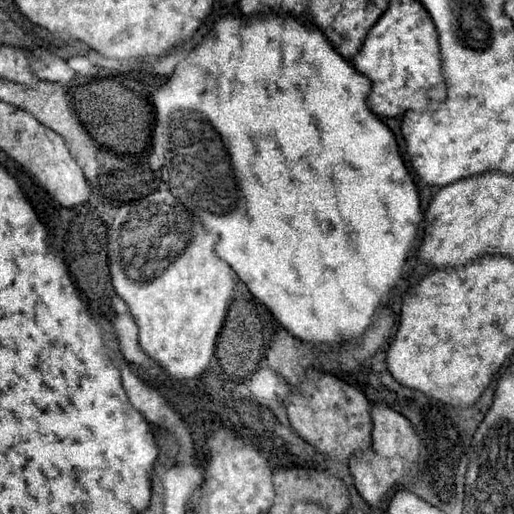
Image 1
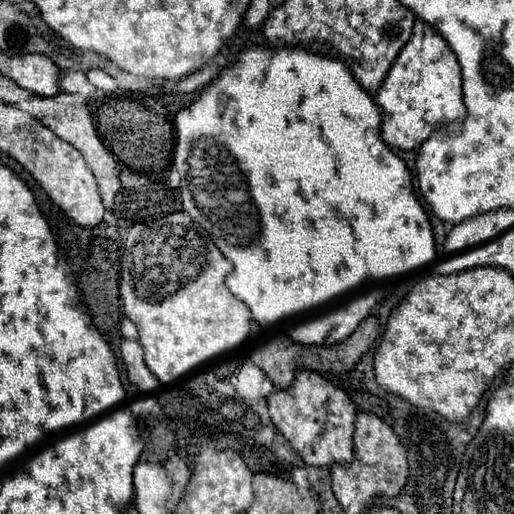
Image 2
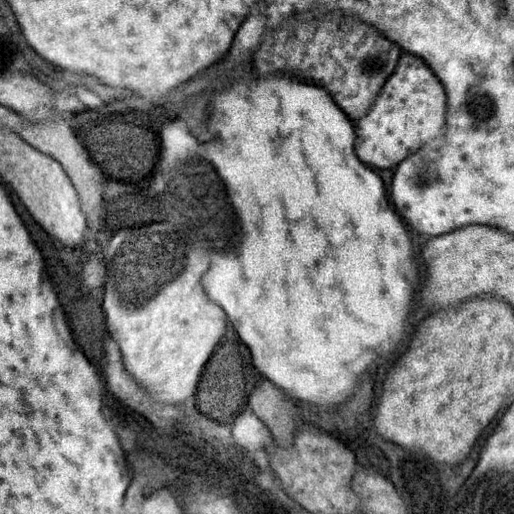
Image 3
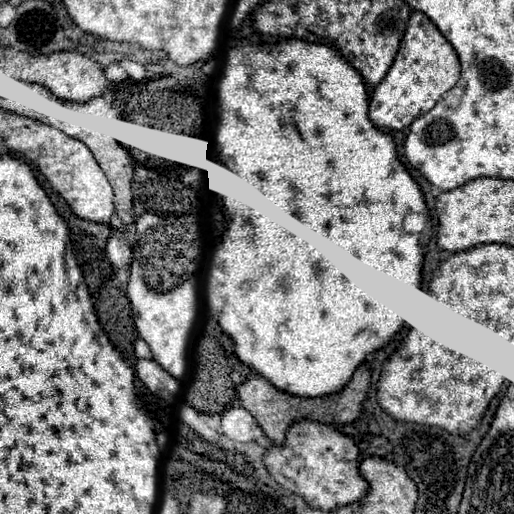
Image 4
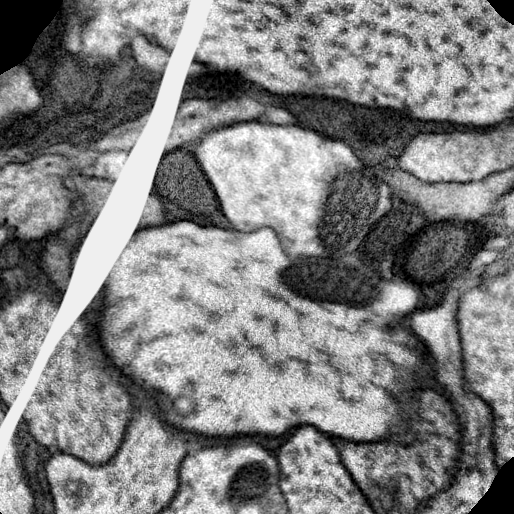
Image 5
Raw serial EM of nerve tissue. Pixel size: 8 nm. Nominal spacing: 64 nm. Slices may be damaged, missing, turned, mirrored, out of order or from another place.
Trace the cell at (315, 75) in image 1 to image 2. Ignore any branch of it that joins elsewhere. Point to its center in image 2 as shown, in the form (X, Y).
(284, 161)

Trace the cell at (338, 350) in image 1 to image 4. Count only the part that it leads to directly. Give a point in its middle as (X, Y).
(276, 412)

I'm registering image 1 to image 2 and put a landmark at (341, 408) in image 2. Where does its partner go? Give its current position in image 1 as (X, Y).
(360, 408)

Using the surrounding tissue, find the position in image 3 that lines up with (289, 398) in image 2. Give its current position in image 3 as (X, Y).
(288, 445)

